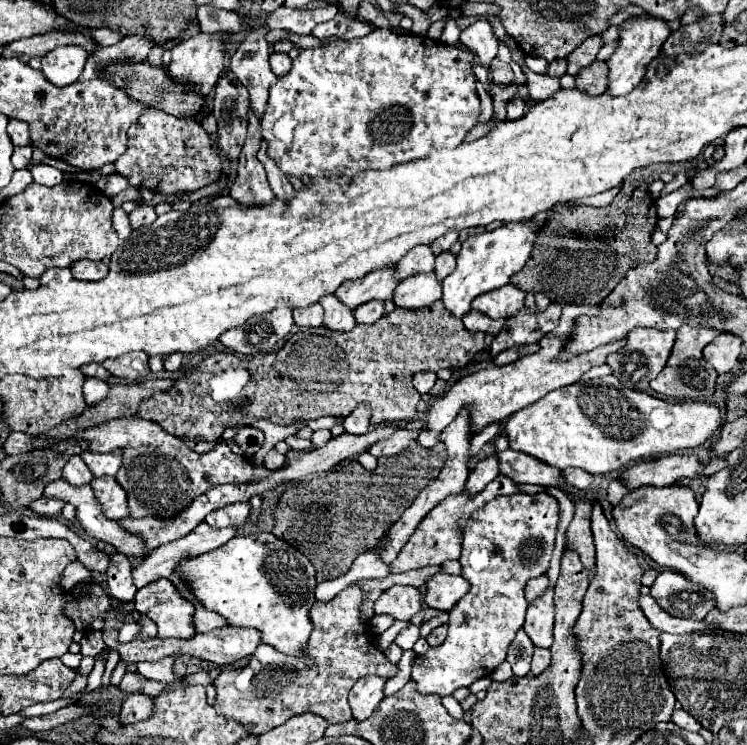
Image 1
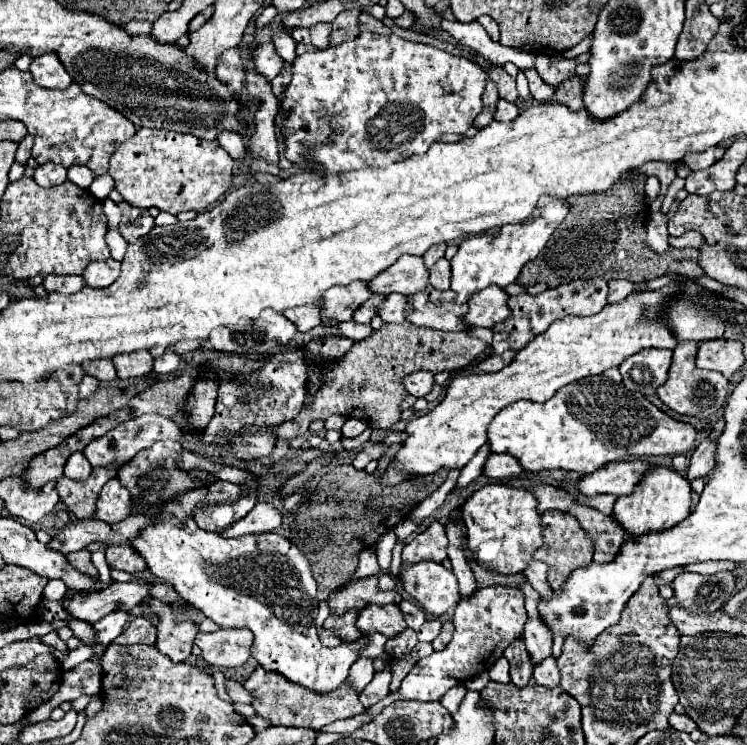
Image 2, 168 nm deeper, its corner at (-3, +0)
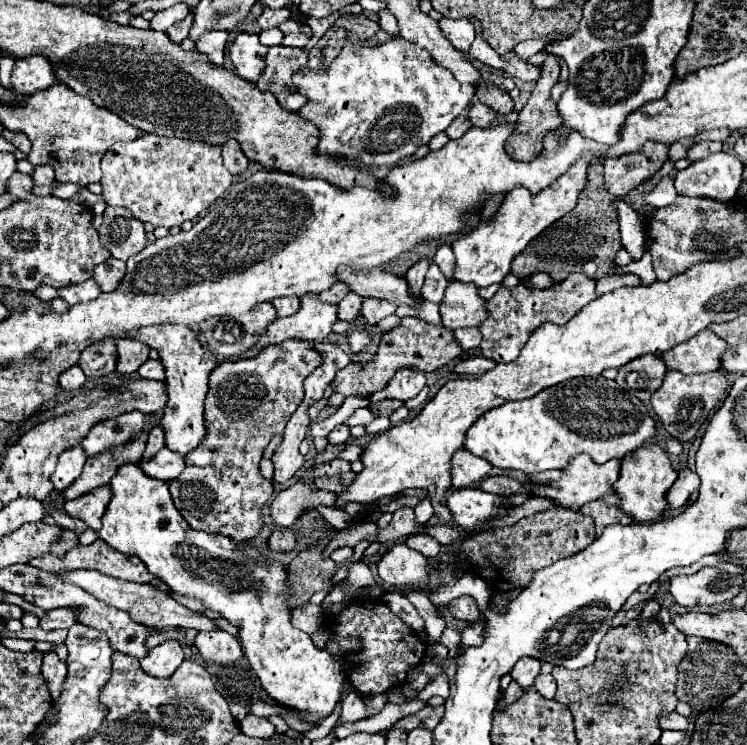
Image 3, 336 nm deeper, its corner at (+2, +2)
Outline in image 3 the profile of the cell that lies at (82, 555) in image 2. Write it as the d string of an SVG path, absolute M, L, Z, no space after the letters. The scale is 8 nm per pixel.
M65 529L65 531L63 531L61 541L59 541L59 543L55 543L55 547L51 547L51 555L55 555L55 557L63 557L67 551L71 551L71 549L73 549L73 547L77 547L77 545L79 545L77 535L75 535L73 531Z

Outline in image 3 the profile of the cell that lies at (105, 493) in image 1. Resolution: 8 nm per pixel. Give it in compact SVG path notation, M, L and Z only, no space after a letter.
M103 485L103 487L97 487L95 491L85 493L83 497L65 501L65 511L71 517L77 517L77 519L85 521L91 529L99 531L101 517L105 513L109 501L111 501L111 487Z

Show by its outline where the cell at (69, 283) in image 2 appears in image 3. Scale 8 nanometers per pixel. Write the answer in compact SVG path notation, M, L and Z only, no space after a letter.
M87 279L83 283L75 283L71 287L61 287L59 289L59 297L65 299L69 305L75 303L83 303L83 301L91 301L99 295L99 287L93 283L93 279Z

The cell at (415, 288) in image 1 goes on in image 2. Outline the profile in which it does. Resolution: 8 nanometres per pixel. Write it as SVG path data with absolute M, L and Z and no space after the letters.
M392 293L378 305L378 315L384 323L400 323L406 319L404 307L406 307L406 295Z

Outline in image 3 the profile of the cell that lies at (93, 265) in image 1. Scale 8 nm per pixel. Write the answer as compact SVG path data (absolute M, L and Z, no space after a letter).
M113 257L99 263L93 271L93 279L101 291L113 291L119 285L119 281L123 279L123 275L125 275L125 263L115 261Z

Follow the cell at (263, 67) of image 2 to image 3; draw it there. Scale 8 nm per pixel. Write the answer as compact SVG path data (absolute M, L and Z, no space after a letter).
M239 33L229 49L237 75L249 83L257 83L259 75L263 73L263 63L265 63L267 51L269 51L269 47L261 45L257 35Z

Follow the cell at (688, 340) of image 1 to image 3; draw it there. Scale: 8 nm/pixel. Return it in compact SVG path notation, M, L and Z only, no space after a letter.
M667 371L663 385L651 395L651 405L657 417L663 421L669 435L679 441L689 441L707 421L711 409L727 395L727 379L705 379L707 375L683 375L679 371Z

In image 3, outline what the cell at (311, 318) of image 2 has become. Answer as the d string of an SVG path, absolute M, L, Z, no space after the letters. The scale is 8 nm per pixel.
M295 296L277 297L271 303L277 309L277 317L289 317L291 313L299 311L300 298Z

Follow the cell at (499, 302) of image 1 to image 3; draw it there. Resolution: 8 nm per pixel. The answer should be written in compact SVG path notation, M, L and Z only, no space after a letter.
M451 281L441 301L441 319L447 329L479 327L487 319L485 299L479 295L479 287Z

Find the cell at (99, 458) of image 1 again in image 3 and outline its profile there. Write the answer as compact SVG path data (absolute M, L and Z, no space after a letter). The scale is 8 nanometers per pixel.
M129 411L93 425L87 437L81 441L85 455L93 457L129 443L131 439L135 439L135 435L143 433L145 419L147 419L145 413Z

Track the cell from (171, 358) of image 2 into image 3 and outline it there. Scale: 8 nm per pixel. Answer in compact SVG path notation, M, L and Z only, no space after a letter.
M147 359L139 371L137 371L143 379L155 379L155 381L163 381L165 379L165 367L161 363L161 359Z

